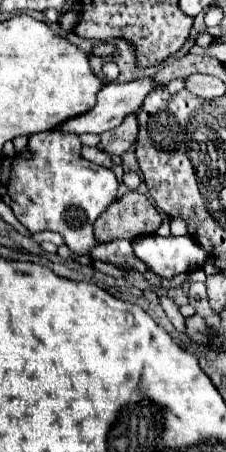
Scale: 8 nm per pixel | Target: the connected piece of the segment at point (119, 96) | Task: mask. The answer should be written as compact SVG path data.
M138 79L130 83L106 83L98 93L98 103L90 113L82 117L74 117L66 121L60 131L66 133L104 133L122 123L126 115L136 115L144 97L162 85L154 85L154 81Z

